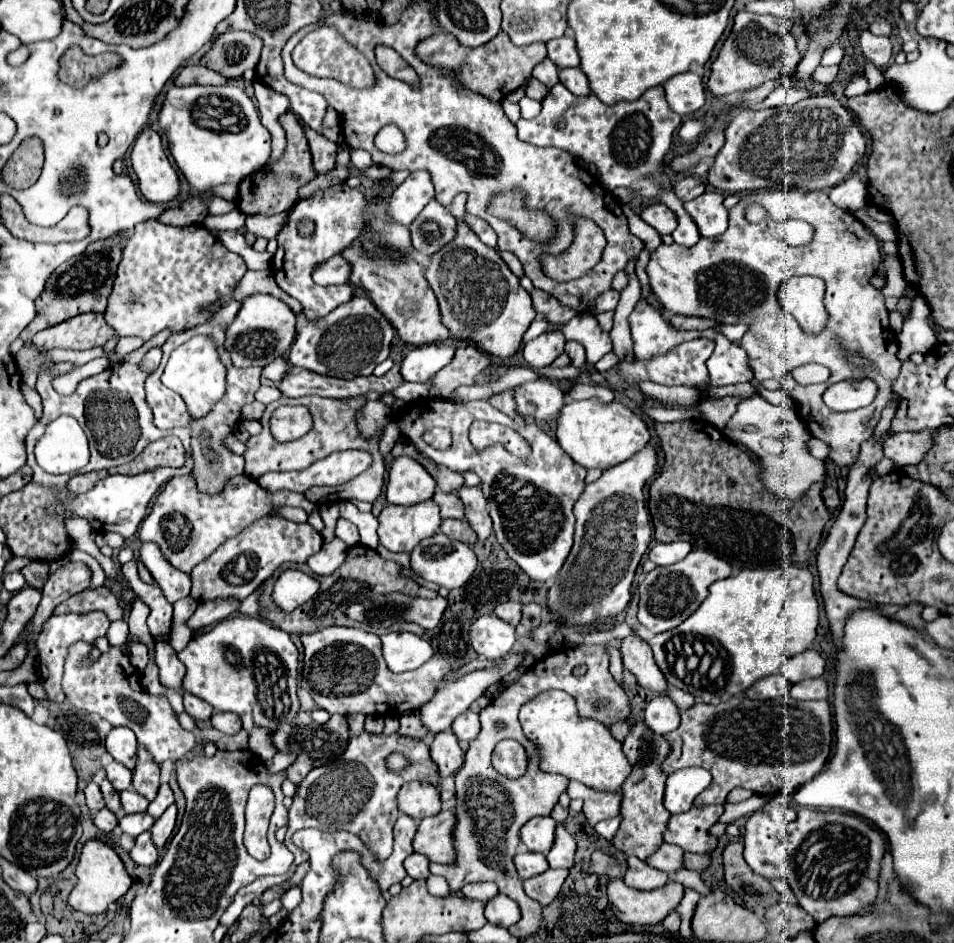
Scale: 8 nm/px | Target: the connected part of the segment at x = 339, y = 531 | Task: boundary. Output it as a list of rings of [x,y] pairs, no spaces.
[[[342,517],[336,523],[336,537],[342,539],[344,543],[348,543],[348,545],[354,545],[360,539],[356,525],[350,523],[350,521],[346,521],[346,519],[342,519]]]

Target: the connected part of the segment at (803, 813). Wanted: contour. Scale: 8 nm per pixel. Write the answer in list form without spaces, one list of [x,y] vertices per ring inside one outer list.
[[[800,809],[798,819],[792,823],[778,823],[766,811],[756,811],[746,821],[744,833],[744,859],[754,873],[768,879],[784,879],[794,891],[800,907],[808,911],[818,923],[828,917],[852,917],[874,911],[878,899],[880,861],[888,849],[888,839],[866,819],[844,811],[818,811]]]

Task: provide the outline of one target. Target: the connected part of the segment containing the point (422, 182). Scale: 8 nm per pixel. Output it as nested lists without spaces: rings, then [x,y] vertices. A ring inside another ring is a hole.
[[[416,171],[396,187],[390,199],[390,217],[402,225],[410,225],[418,213],[434,199],[434,187],[428,171]]]

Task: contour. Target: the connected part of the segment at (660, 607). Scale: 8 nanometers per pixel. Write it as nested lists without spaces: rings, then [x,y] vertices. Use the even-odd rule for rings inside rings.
[[[692,549],[684,561],[678,561],[674,565],[656,567],[650,573],[646,573],[644,581],[640,583],[640,609],[638,609],[638,621],[648,627],[652,633],[664,633],[674,627],[678,627],[684,619],[688,619],[708,597],[708,587],[718,581],[726,579],[732,573],[732,565],[718,555],[702,549]]]

